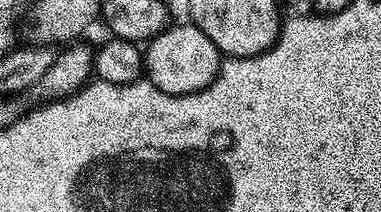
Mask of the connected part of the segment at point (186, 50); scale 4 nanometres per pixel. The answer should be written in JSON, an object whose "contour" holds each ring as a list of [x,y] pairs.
{"contour":[[[193,24],[187,26],[168,25],[159,35],[152,38],[145,46],[145,78],[161,92],[170,94],[196,94],[205,89],[219,71],[221,55],[217,44]]]}

